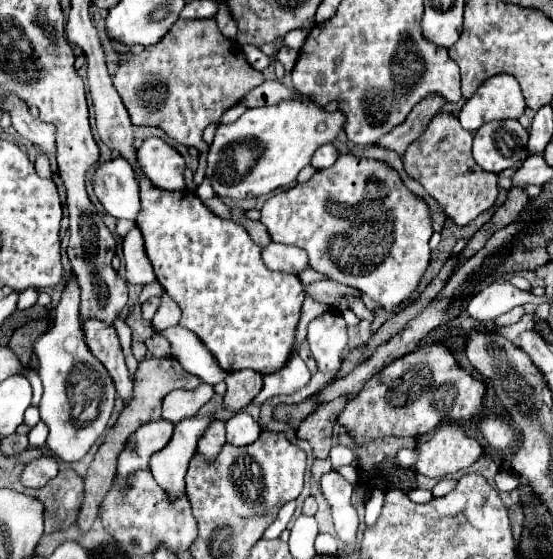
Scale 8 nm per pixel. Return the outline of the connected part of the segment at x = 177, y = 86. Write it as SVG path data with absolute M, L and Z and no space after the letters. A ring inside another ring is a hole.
M215 18L177 20L169 34L139 56L119 60L113 76L131 122L157 126L177 144L205 150L201 134L209 124L219 124L225 110L239 104L253 88L263 84L263 74L249 66L241 46L225 38Z

